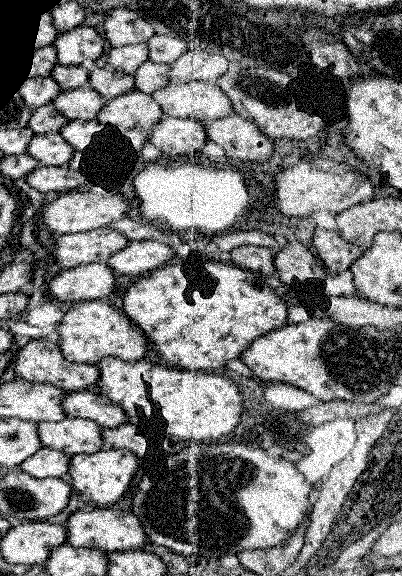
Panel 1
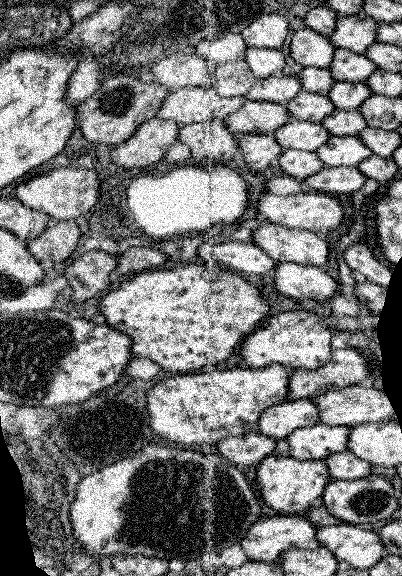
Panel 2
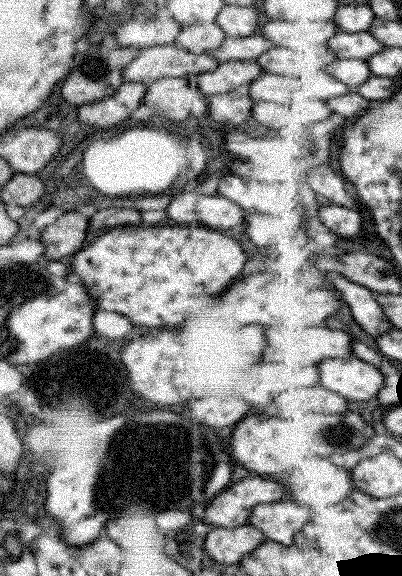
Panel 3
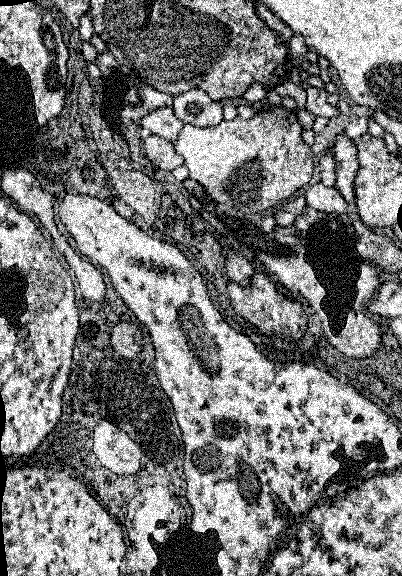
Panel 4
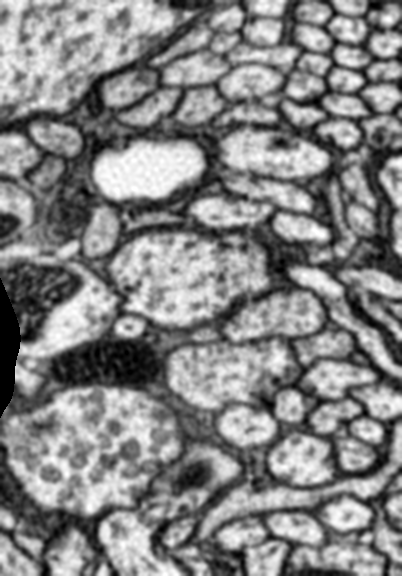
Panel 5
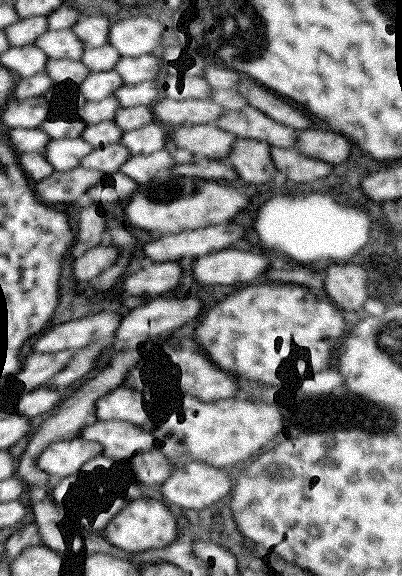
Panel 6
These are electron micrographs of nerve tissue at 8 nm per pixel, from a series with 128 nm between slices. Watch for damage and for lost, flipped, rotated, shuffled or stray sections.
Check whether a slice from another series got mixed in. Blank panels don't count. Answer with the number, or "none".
4

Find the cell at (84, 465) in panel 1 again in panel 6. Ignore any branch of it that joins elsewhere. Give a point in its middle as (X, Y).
(145, 524)

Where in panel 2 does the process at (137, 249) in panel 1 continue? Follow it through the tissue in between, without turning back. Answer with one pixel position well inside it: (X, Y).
(244, 258)

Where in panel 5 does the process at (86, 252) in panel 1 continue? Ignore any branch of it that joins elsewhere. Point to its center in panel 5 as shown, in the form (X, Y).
(287, 196)

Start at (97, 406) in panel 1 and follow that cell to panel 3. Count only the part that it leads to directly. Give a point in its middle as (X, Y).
(261, 382)

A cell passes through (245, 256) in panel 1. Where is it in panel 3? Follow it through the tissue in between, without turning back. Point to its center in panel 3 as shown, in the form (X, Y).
(104, 219)

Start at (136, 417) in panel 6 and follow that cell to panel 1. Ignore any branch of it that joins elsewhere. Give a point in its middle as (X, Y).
(41, 362)

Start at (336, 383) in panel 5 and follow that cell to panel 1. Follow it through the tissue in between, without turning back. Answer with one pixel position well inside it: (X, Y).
(22, 400)

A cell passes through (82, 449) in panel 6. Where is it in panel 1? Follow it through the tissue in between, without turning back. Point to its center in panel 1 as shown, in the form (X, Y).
(0, 442)

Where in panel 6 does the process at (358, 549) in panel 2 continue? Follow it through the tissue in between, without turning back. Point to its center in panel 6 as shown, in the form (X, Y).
(101, 570)

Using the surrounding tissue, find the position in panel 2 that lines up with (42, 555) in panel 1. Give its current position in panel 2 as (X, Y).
(359, 555)

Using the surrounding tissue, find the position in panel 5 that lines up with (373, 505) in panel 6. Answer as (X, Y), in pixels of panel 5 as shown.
(63, 452)

